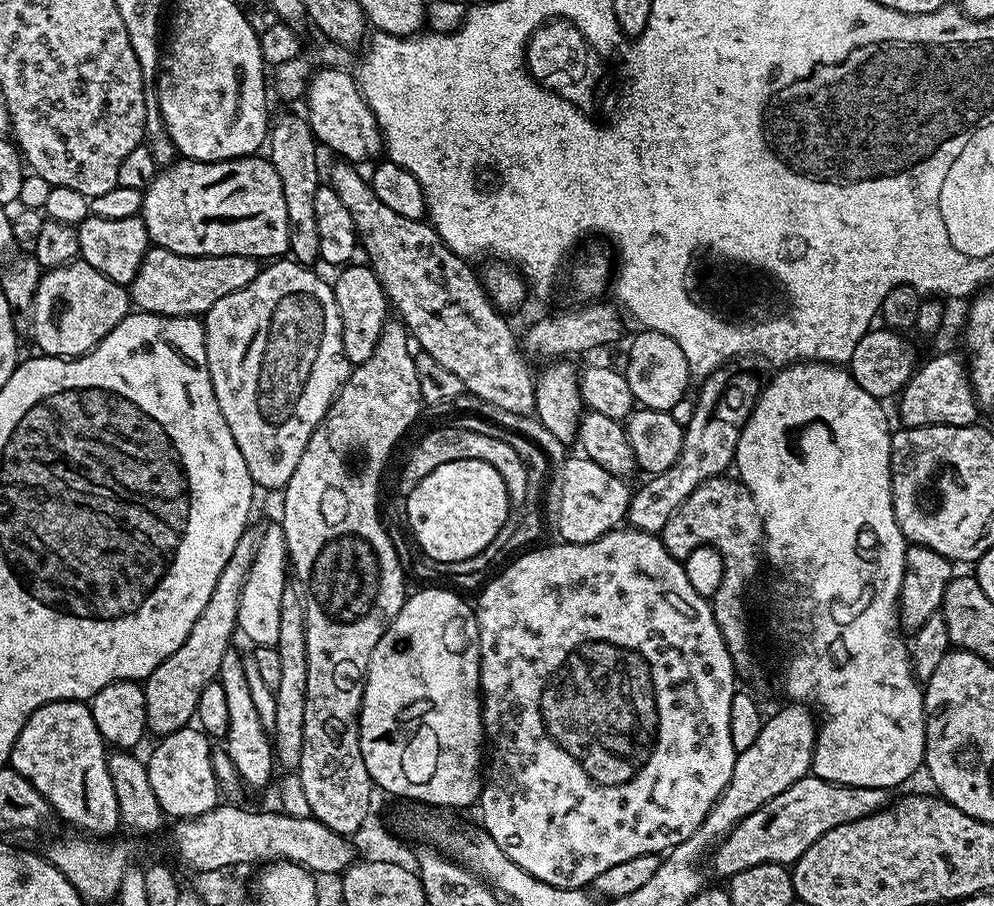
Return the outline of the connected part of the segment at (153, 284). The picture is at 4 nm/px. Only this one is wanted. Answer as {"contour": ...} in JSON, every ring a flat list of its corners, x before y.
{"contour":[[149,247,130,285,130,300,141,312,152,316,200,318,226,294,242,290,258,278,262,264,257,257,242,254,179,256,165,248]]}

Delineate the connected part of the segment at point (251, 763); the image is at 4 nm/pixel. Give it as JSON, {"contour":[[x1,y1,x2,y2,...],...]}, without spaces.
{"contour":[[229,650,226,658,222,658,218,683,226,693,226,703,230,713,230,726,226,743,228,756,236,767,236,772,252,788,264,788,272,780,274,769,274,744,269,733,262,726,262,718,258,718,258,710,254,707,254,698,250,694,250,682,246,682,244,669,245,657,239,656,236,650]]}

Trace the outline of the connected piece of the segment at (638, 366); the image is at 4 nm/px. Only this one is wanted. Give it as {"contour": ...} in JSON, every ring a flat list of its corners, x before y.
{"contour":[[640,330,637,333,628,348,628,368,623,369,625,378,630,382,630,390,634,394,636,404,672,412,675,404,688,392,690,373,686,354,682,354,682,346,678,346,678,342,674,342,674,338,666,334,647,330]]}

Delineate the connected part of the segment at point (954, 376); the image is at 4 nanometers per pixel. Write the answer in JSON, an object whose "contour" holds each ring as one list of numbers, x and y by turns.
{"contour":[[944,352,941,356,932,356,924,365,917,367,907,384,899,393,900,424,905,428,921,428,922,426,966,426,973,427,977,423,978,405,976,393,972,391,969,369,956,356]]}

